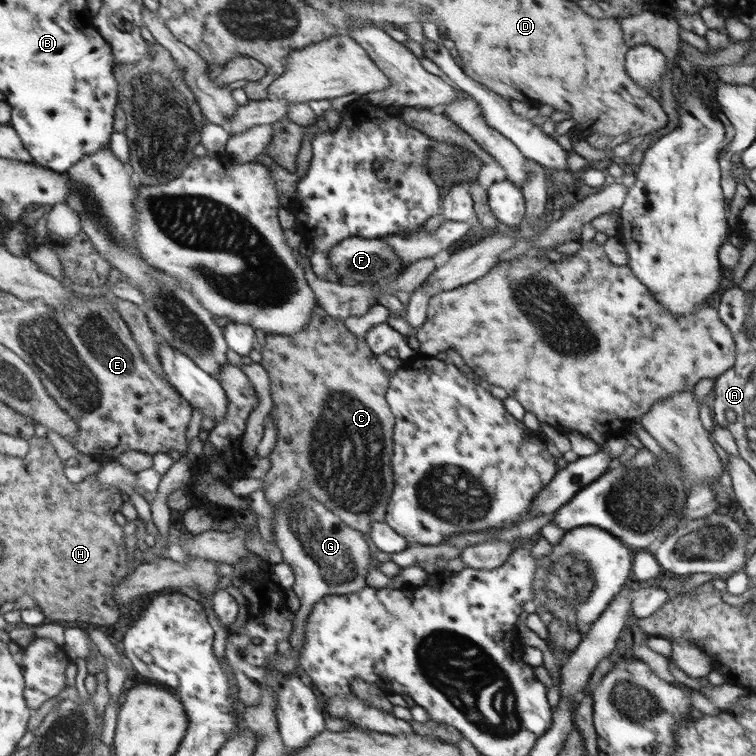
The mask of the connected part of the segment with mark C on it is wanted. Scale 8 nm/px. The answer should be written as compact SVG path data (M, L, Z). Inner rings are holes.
M322 308L315 311L304 330L288 336L266 336L266 346L260 351L260 364L269 375L274 406L265 419L272 417L276 423L276 442L269 454L271 467L262 478L262 488L274 508L284 499L296 499L300 488L308 489L312 498L322 503L327 511L367 536L373 523L385 522L391 503L395 418L386 400L390 371L376 362L368 344L356 342L364 340L356 338L342 319L329 316Z

